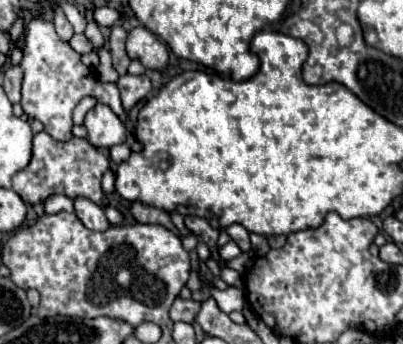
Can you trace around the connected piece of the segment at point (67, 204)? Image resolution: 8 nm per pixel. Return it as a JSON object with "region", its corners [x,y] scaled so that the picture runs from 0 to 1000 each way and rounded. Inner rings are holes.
{"region":[[[129,567],[124,578],[109,584],[109,608],[114,608],[119,625],[149,619],[149,613],[179,619],[184,613],[184,584],[174,573],[164,573],[164,567]]]}

